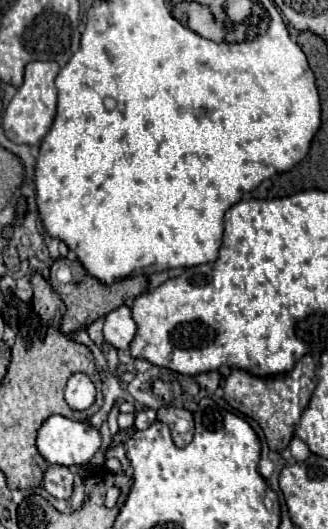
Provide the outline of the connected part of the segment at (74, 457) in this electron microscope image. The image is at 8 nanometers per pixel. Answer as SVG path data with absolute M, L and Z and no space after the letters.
M51 416L39 428L37 448L49 464L87 464L101 448L101 432L87 422Z

